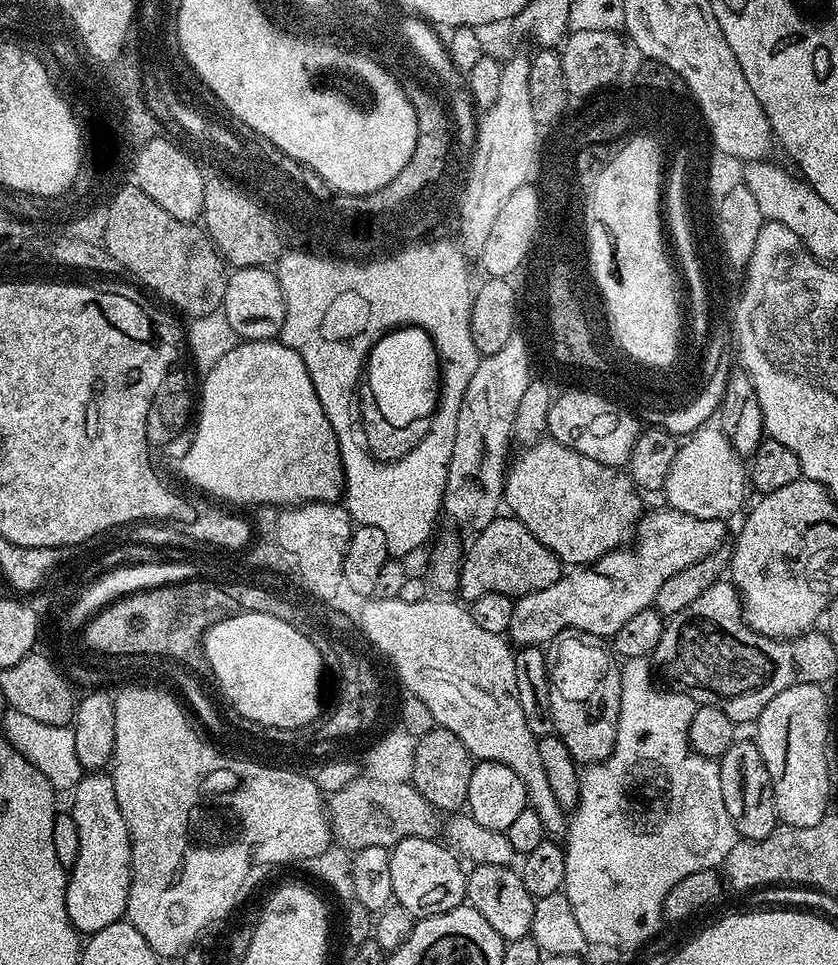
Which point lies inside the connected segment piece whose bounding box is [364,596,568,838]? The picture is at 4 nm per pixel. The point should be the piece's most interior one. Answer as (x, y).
(466, 675)

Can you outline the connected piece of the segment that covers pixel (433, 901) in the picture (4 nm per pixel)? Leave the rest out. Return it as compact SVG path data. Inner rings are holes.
M411 836L402 838L402 842L390 850L393 901L406 906L406 910L410 910L410 914L417 918L446 914L465 903L468 894L468 878L461 857L451 847L440 843L439 839L427 840Z

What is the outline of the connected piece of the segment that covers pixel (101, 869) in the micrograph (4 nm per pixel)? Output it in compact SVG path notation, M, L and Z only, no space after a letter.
M107 771L88 772L70 793L74 826L78 826L78 858L68 872L68 889L66 890L66 914L76 927L77 933L91 934L106 930L114 922L125 919L130 898L132 881L132 839L122 818L122 806L118 806L118 794L114 794L114 782Z

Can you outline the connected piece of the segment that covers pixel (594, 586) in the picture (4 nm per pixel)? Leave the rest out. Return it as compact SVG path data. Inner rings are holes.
M661 506L657 512L645 511L638 525L640 545L636 549L621 546L605 554L605 565L616 564L613 572L603 572L600 566L572 566L560 575L554 586L519 597L508 627L511 643L544 646L564 628L582 630L601 638L615 636L634 614L655 605L658 589L666 578L725 547L724 535L728 527L723 520L694 518L667 506Z

